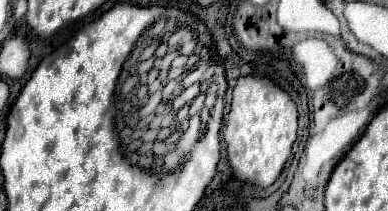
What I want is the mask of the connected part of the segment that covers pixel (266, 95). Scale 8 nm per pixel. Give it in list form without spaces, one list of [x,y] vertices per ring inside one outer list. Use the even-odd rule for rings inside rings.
[[[241,76],[233,88],[231,112],[223,130],[223,140],[227,144],[227,156],[229,164],[233,166],[233,174],[243,182],[251,182],[261,188],[271,186],[279,178],[291,154],[295,138],[297,106],[291,96],[269,78]]]

